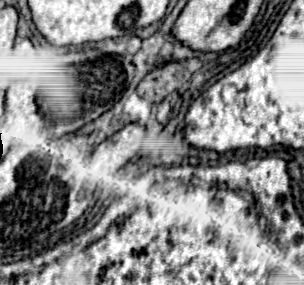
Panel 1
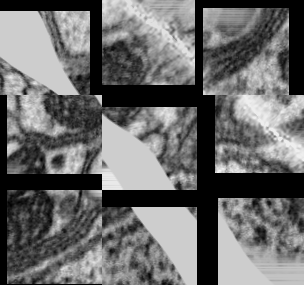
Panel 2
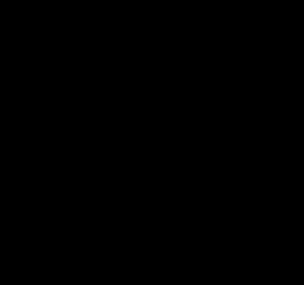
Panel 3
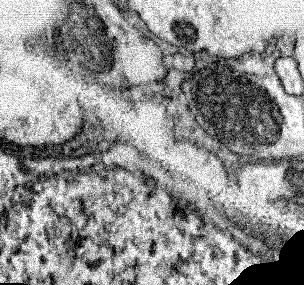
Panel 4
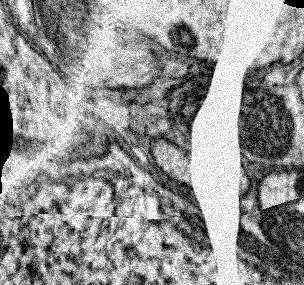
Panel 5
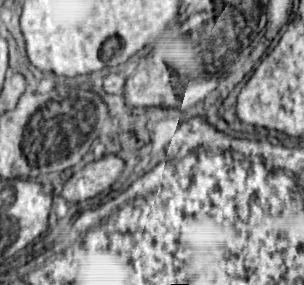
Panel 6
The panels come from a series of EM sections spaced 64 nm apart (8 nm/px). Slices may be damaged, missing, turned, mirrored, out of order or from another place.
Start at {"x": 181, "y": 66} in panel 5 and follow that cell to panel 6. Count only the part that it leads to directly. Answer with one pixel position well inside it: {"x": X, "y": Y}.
{"x": 115, "y": 83}

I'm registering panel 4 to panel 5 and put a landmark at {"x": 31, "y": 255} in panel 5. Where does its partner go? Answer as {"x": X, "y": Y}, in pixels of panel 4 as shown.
{"x": 61, "y": 245}

